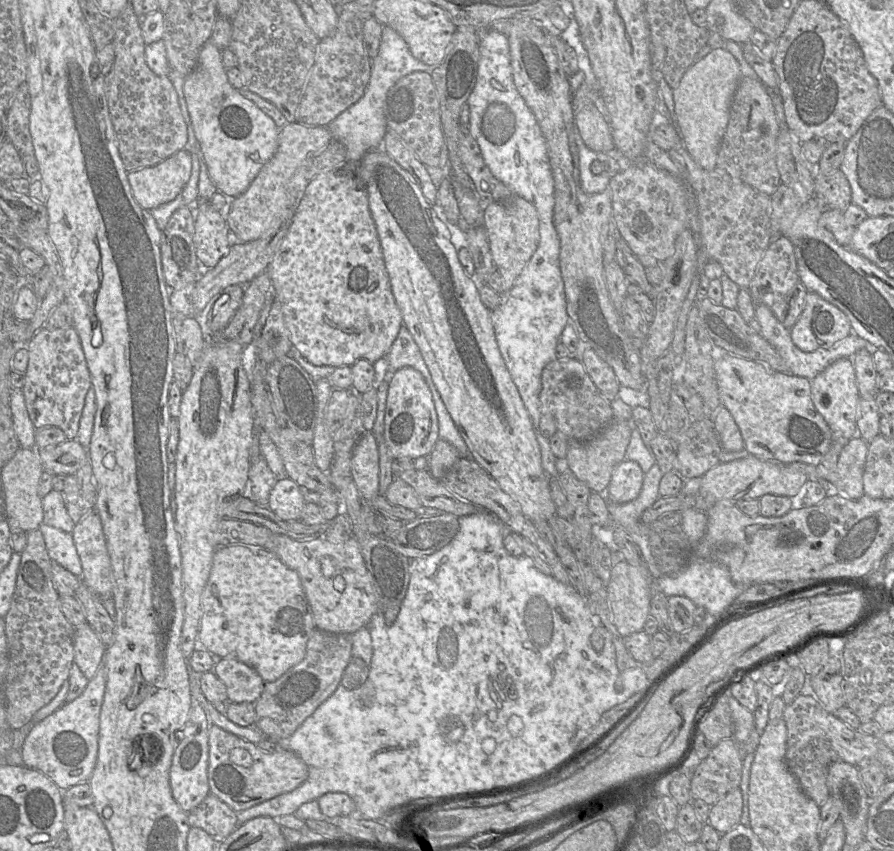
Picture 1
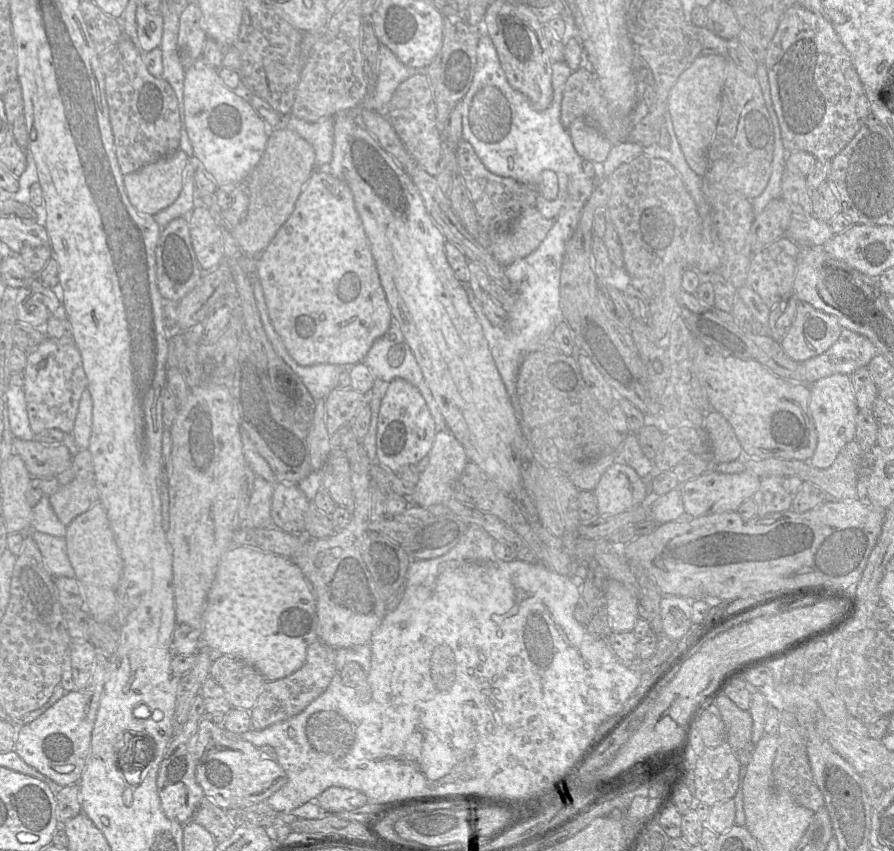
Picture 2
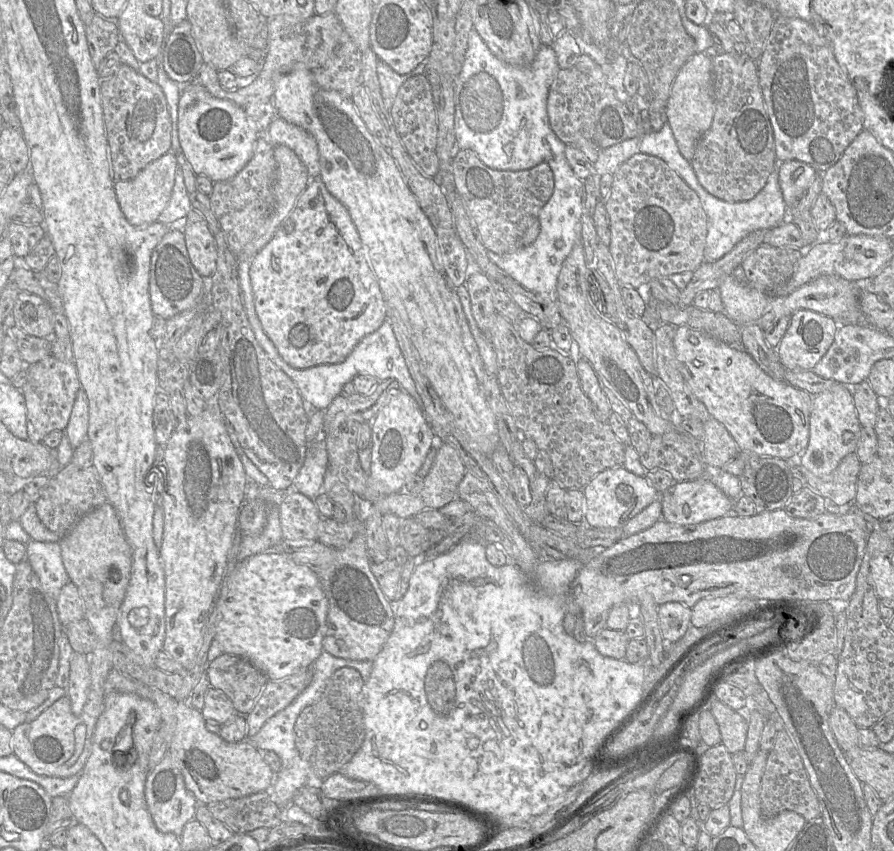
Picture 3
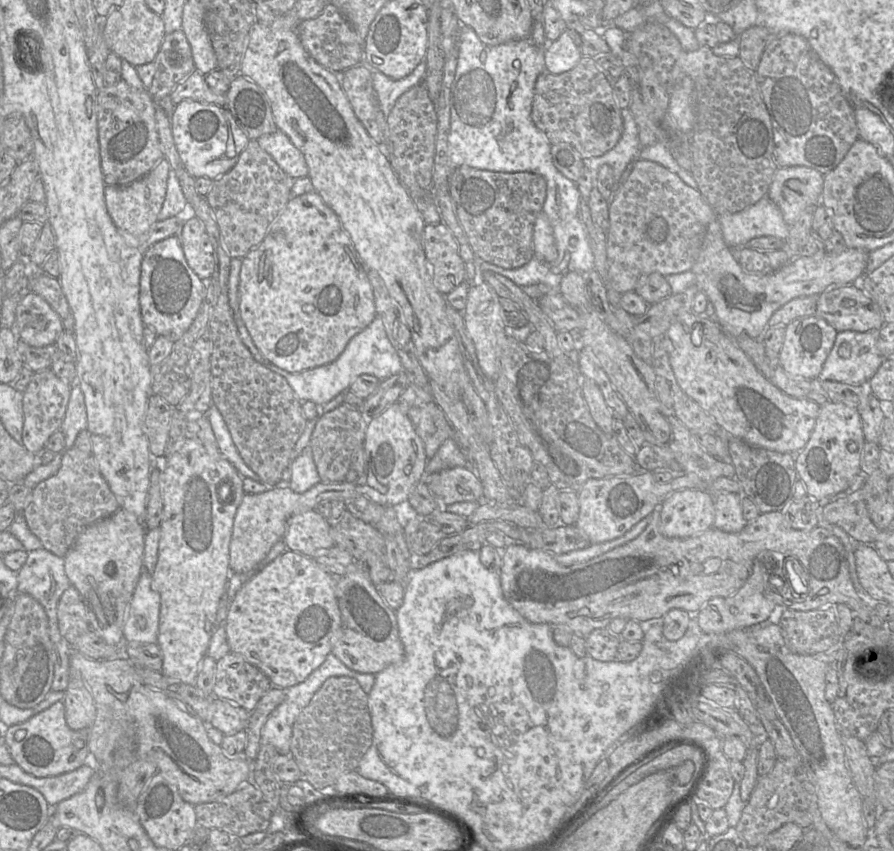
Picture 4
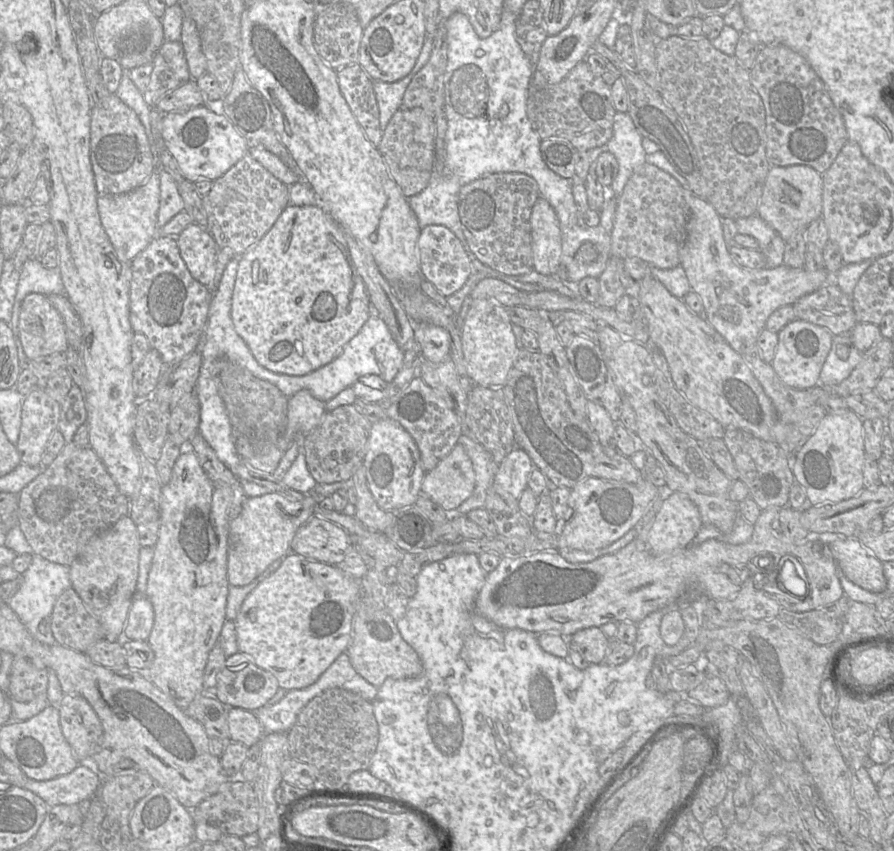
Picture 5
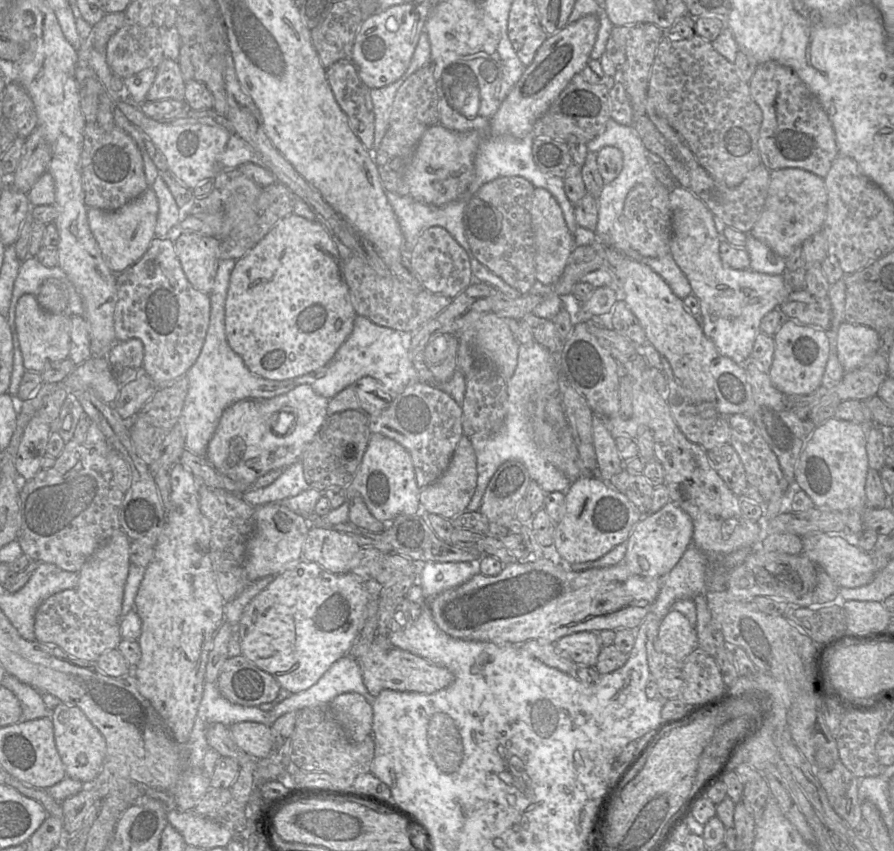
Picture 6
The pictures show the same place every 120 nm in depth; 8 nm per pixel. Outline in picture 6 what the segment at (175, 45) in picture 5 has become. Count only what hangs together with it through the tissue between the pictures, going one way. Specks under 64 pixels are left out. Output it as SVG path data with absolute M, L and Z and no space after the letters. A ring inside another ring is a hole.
M164 58L157 67L157 74L147 93L146 101L164 99L183 101L185 84L179 62Z

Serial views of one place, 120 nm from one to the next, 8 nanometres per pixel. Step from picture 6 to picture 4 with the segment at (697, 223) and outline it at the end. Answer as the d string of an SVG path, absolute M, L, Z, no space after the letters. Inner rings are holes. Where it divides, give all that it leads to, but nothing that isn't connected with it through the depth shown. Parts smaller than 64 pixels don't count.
M717 218L712 220L691 271L695 284L715 308L715 320L730 336L747 334L756 339L766 329L773 313L792 299L819 295L829 288L845 286L863 279L869 252L845 248L841 252L798 256L779 270L765 275L750 275L738 263L735 251L729 248Z

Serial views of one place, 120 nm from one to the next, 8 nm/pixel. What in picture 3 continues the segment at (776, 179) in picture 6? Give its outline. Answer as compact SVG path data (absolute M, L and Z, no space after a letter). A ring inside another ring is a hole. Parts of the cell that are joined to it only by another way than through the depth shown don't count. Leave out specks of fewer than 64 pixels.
M799 160L780 164L779 185L788 209L797 204L818 174L812 166Z

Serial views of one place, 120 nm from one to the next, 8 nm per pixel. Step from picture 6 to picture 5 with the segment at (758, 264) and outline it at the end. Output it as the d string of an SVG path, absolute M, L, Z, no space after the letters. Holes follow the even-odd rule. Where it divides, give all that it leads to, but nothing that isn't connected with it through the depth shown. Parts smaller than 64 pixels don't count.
M760 216L739 218L734 221L736 233L749 235L759 244L759 250L766 256L766 268L773 269L783 264L785 241Z

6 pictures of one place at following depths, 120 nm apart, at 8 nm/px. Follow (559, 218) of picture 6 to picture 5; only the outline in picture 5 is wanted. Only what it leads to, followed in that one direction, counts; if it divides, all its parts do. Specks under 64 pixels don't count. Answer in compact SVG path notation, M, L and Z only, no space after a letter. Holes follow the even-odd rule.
M541 196L532 208L530 224L533 269L547 276L558 273L562 254L560 224L553 207Z

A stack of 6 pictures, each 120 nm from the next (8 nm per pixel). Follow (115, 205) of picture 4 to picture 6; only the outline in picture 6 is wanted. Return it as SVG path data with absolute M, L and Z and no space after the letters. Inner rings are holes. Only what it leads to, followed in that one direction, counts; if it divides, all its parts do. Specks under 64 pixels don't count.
M151 187L138 198L127 203L116 211L104 211L89 208L87 213L90 230L99 246L102 257L115 273L120 274L135 264L148 250L155 237L155 226L158 217L158 200Z

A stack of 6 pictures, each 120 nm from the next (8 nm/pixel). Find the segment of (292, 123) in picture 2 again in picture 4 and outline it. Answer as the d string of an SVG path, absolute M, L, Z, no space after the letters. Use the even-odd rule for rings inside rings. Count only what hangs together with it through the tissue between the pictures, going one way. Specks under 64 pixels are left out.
M281 130L257 139L260 147L266 151L278 166L292 179L292 196L299 196L314 191L308 177L308 165L303 153L292 143Z

